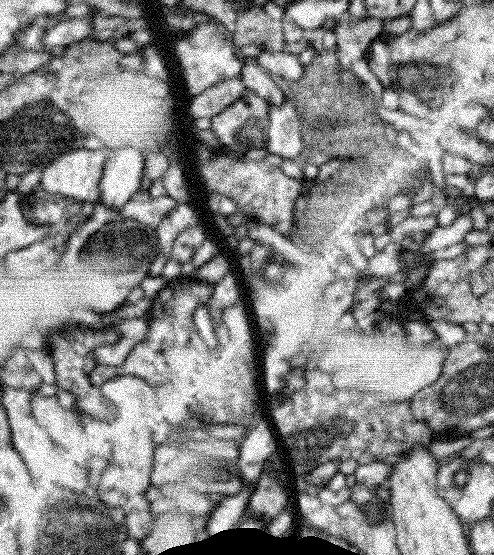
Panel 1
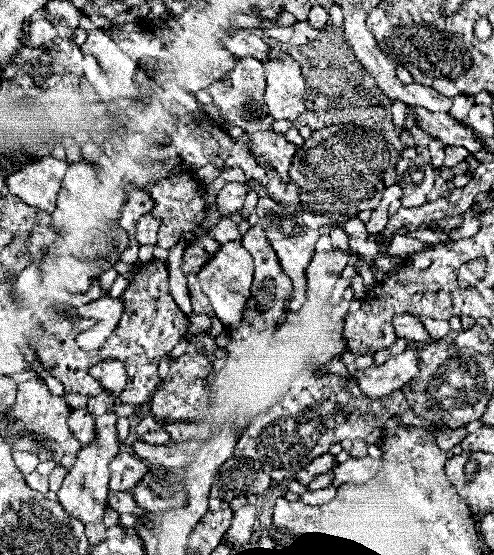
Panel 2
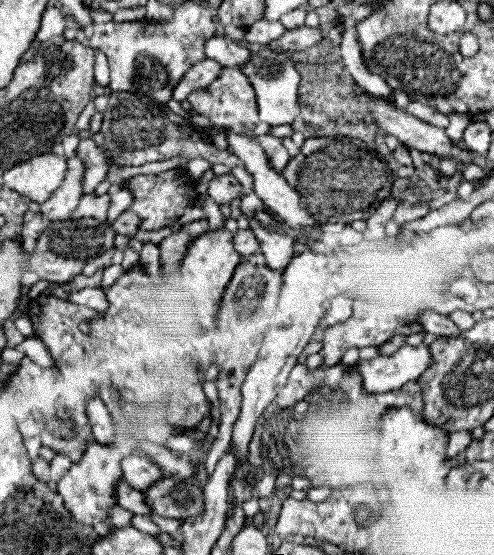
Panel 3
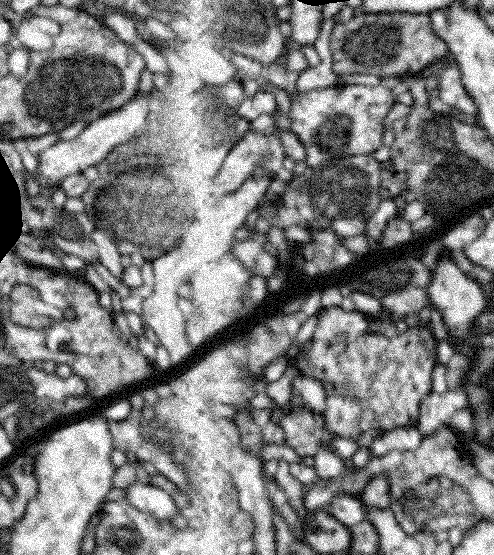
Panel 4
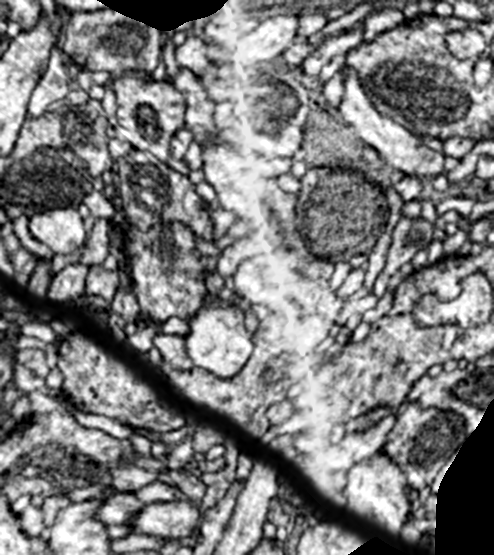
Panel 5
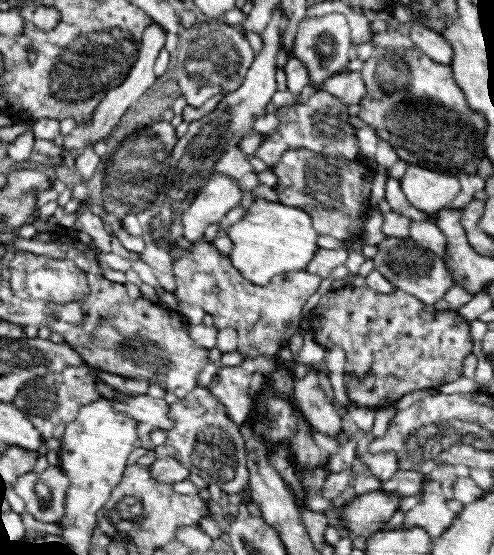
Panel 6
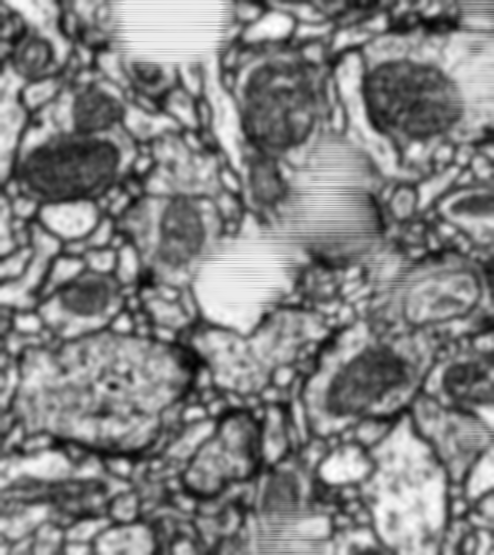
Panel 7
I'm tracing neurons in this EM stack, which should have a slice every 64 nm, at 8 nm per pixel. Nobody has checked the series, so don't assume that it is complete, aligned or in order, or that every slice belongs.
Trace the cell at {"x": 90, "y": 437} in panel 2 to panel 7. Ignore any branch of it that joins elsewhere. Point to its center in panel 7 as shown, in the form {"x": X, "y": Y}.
{"x": 125, "y": 505}

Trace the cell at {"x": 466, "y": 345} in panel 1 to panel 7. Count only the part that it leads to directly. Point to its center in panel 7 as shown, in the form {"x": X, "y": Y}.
{"x": 456, "y": 441}

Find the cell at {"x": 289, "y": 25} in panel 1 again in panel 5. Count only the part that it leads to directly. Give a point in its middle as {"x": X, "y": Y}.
{"x": 298, "y": 53}

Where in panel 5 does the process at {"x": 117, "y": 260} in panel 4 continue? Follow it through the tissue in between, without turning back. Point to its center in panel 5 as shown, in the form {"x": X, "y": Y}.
{"x": 377, "y": 258}

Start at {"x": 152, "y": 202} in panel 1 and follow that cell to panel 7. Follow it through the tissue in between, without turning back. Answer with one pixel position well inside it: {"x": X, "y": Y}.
{"x": 100, "y": 260}

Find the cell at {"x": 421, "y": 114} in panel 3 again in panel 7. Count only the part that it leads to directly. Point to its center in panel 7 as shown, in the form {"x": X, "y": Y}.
{"x": 464, "y": 153}

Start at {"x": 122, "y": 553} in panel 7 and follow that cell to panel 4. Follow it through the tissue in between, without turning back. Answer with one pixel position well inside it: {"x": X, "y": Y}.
{"x": 323, "y": 534}

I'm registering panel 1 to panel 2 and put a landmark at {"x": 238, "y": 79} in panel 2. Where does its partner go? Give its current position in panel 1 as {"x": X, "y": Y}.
{"x": 236, "y": 106}

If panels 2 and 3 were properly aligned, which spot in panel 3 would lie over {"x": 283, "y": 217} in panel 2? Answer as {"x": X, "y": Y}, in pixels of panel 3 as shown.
{"x": 275, "y": 221}

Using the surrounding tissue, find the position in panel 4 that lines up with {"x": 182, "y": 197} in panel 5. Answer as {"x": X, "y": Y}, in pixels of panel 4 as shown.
{"x": 300, "y": 195}

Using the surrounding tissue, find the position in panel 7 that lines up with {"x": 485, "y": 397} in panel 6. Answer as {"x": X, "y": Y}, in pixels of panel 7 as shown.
{"x": 8, "y": 454}

